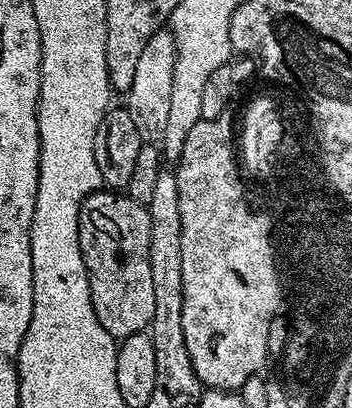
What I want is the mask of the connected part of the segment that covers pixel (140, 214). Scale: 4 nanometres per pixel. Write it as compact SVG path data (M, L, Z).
M111 189L93 192L79 210L79 240L97 321L116 341L147 331L153 321L153 272L149 269L151 218L144 204Z

